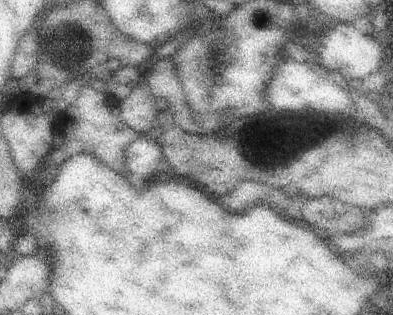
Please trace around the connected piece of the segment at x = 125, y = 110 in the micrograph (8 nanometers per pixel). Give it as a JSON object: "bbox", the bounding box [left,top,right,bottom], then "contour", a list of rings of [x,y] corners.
{"bbox":[119,78,159,132],"contour":[[[141,78],[133,90],[129,92],[129,96],[119,102],[119,114],[121,114],[121,120],[133,128],[135,132],[149,132],[153,130],[159,120],[159,110],[155,106],[155,94],[151,92],[151,88],[147,86],[147,80]]]}

